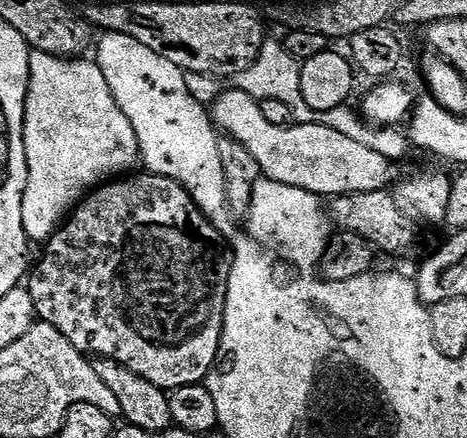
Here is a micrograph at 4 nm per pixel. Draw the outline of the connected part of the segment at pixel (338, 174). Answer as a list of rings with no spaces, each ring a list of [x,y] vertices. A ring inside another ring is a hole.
[[[246,90],[221,91],[216,103],[211,105],[210,115],[215,127],[223,135],[236,139],[244,146],[254,156],[254,162],[260,167],[261,173],[274,182],[282,182],[286,186],[298,186],[321,198],[349,196],[359,192],[383,192],[393,183],[393,161],[382,158],[382,154],[374,154],[374,150],[366,150],[366,146],[361,146],[359,142],[346,138],[346,134],[338,134],[338,130],[330,130],[321,124],[296,122],[291,126],[270,126],[270,122],[266,122],[266,118],[262,118],[260,101],[255,100]]]

